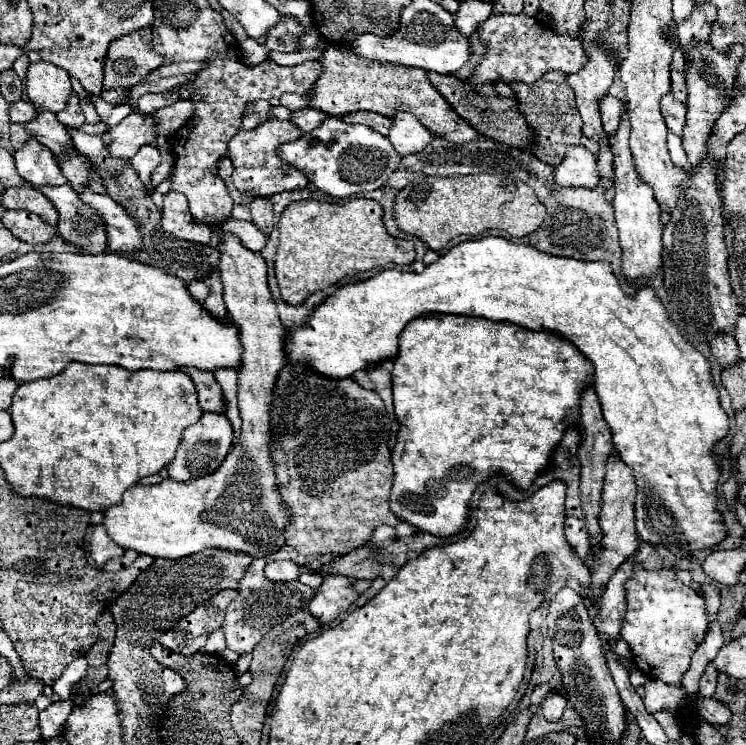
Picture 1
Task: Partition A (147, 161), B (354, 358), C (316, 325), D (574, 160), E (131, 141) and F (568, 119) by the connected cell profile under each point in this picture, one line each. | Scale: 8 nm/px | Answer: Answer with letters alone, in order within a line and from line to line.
A
B C
D
E
F

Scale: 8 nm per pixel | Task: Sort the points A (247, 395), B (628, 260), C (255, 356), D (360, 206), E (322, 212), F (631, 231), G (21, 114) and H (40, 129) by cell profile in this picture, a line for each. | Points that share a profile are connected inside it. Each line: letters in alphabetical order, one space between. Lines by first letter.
A C
B F
D E
G
H

